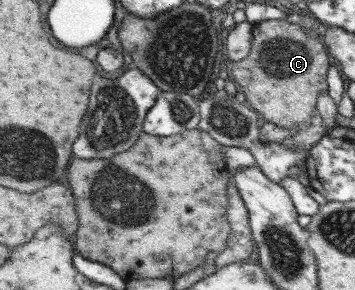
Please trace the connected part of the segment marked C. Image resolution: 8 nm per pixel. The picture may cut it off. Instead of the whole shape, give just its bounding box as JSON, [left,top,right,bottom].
[232,19,330,130]

